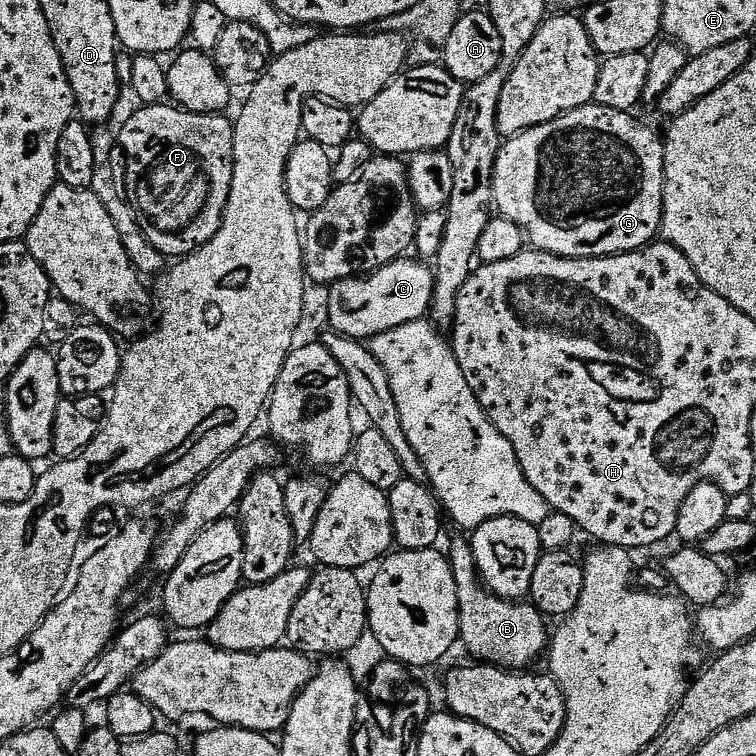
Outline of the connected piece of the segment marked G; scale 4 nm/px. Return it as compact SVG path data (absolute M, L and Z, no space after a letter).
M593 102L591 104L583 104L581 108L576 108L573 112L566 112L556 120L546 122L542 126L534 126L522 134L505 139L496 159L494 170L494 204L498 209L499 215L512 223L516 223L526 235L527 243L533 249L548 252L551 256L566 256L569 260L593 260L596 256L623 256L626 252L638 252L641 248L647 248L649 244L653 243L661 235L664 227L664 140L661 137L656 137L646 125L639 124L634 117L635 115L632 112L619 112L613 108L607 108L606 106Z

